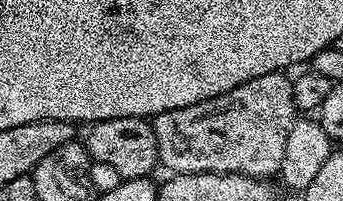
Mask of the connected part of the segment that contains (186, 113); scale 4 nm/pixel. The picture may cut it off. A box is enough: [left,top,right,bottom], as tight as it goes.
[151,70,298,180]

